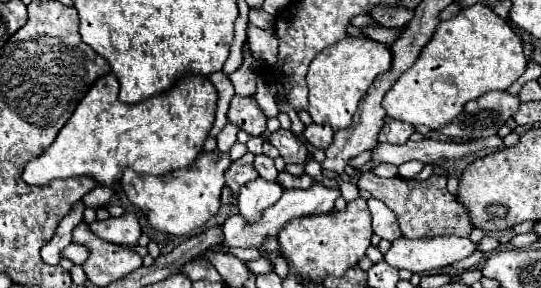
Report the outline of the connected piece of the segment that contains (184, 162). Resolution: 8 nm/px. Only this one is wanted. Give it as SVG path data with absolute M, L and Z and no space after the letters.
M106 74L100 78L98 84L94 84L88 90L86 98L82 98L82 102L74 110L72 118L64 124L52 146L24 166L22 180L30 186L46 186L52 180L86 176L100 186L116 190L122 178L122 170L126 168L134 170L136 174L152 174L152 176L164 176L172 170L186 168L204 148L204 140L208 138L208 132L214 124L216 100L218 100L216 88L210 84L208 78L190 76L186 80L182 78L182 82L178 82L178 86L174 86L170 92L154 96L146 102L122 104L118 100L118 80L114 78L114 74Z

